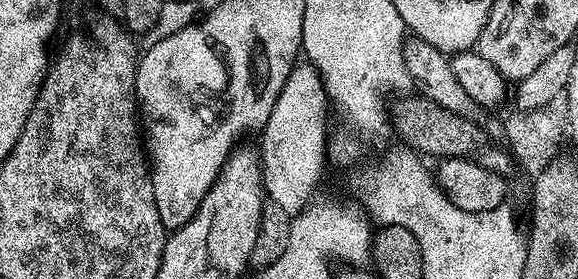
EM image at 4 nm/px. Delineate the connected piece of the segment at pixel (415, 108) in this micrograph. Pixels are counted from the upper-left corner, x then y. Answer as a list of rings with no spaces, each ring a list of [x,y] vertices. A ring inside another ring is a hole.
[[[421,96],[403,97],[395,108],[392,108],[392,130],[403,138],[409,149],[425,156],[427,159],[465,158],[473,155],[487,145],[486,134],[477,126],[477,121],[457,115],[440,104]],[[406,98],[406,99],[405,99]],[[427,154],[427,155],[426,155]],[[430,157],[430,158],[429,158]]]

